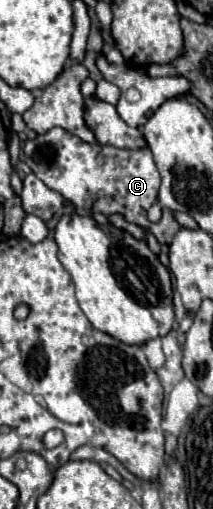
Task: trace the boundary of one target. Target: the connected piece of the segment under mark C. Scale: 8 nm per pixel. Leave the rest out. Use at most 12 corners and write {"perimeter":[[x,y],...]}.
{"perimeter":[[52,128],[24,144],[48,188],[114,214],[170,244],[172,212],[146,218],[160,174],[146,142],[136,150],[84,142]]}

